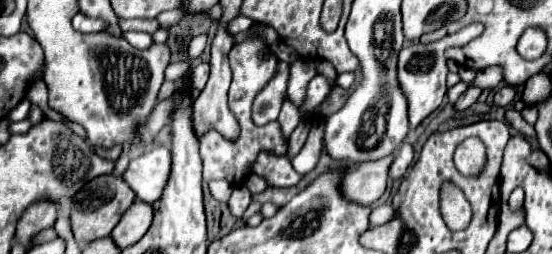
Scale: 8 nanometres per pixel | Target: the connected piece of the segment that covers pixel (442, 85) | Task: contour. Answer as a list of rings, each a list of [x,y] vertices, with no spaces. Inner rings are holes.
[[[472,23],[466,29],[452,33],[436,43],[430,45],[420,45],[414,43],[410,47],[404,47],[400,51],[398,57],[398,85],[408,101],[408,117],[410,117],[410,127],[416,129],[432,111],[436,111],[440,107],[440,103],[444,101],[446,95],[446,57],[444,51],[446,47],[464,47],[474,37],[480,37],[484,31],[482,23]]]

